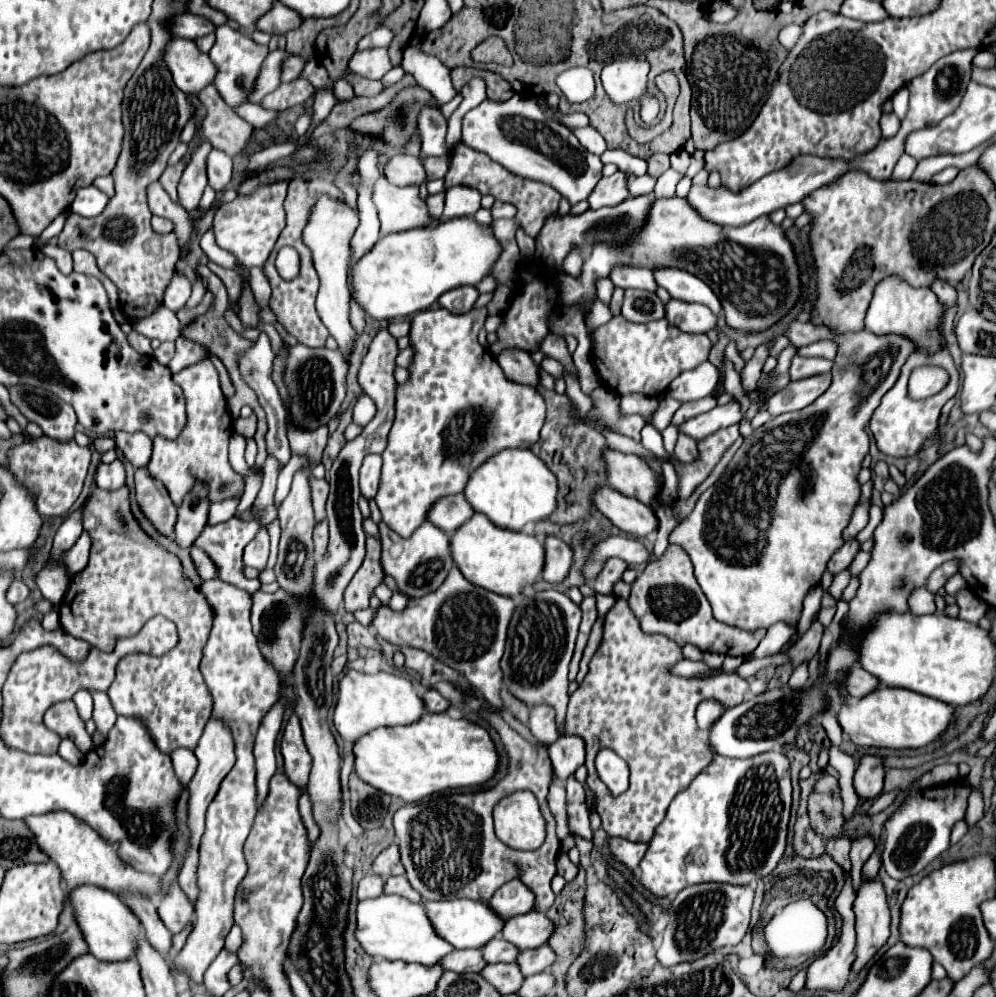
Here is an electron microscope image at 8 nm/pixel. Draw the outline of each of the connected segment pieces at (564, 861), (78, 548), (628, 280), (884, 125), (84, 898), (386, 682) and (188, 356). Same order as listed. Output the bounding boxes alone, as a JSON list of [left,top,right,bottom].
[[560,854,578,882],[62,532,92,574],[610,268,658,292],[880,114,900,138],[66,886,142,962],[334,670,426,744],[168,338,208,374]]

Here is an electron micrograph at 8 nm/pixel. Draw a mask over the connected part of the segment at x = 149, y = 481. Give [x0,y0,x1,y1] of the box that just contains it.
[136,468,178,536]

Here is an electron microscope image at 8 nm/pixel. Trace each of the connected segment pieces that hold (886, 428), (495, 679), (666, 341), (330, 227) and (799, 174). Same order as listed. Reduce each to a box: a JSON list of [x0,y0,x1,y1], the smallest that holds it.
[[870,348,958,458],[372,568,514,712],[590,318,712,396],[302,194,358,360],[688,156,848,226]]

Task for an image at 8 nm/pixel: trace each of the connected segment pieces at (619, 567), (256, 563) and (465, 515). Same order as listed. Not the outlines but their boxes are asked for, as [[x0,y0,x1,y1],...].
[[594,558,628,594],[244,528,270,570],[426,494,474,536]]

